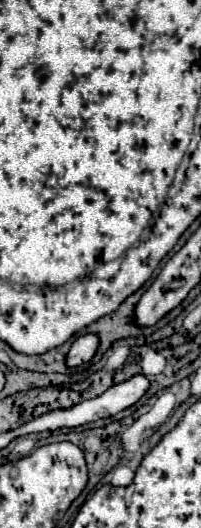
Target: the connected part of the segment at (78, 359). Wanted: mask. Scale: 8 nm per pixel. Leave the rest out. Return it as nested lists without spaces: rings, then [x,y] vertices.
[[[83,334],[79,336],[71,350],[67,352],[67,358],[65,358],[65,364],[67,368],[75,368],[75,366],[81,366],[81,364],[87,364],[95,352],[99,348],[99,336],[97,334]]]

